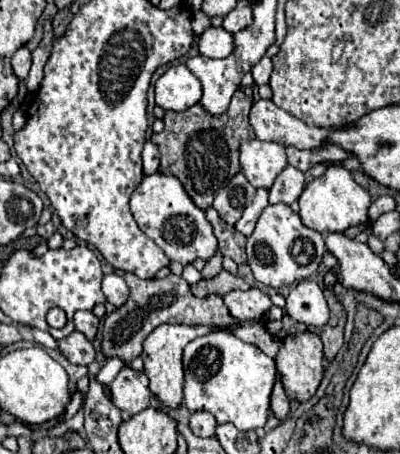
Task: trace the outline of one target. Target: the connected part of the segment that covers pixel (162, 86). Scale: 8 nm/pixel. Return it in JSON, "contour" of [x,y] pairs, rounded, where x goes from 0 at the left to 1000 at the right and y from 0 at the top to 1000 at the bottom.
{"contour":[[[465,141],[420,150],[390,181],[390,229],[410,242],[465,242],[505,216],[500,176],[470,154]]]}

